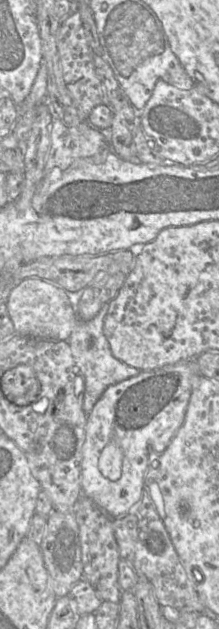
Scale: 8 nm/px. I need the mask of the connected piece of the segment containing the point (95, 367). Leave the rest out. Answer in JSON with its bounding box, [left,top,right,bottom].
[67,303,143,414]

